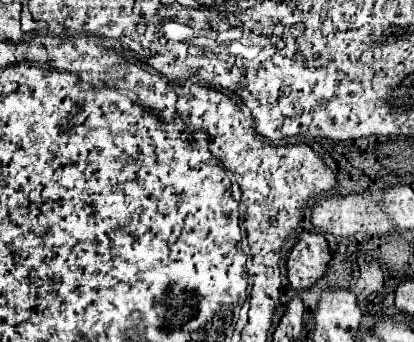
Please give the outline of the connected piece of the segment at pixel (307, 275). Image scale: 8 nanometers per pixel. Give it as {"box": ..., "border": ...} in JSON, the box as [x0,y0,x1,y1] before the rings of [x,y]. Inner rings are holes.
{"box":[286,231,330,289],"border":[[[314,231],[298,233],[296,243],[288,253],[286,261],[290,285],[294,289],[308,289],[326,273],[328,261],[330,261],[328,243],[320,233]]]}

